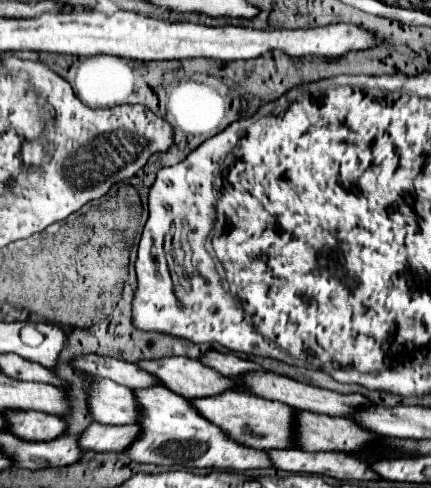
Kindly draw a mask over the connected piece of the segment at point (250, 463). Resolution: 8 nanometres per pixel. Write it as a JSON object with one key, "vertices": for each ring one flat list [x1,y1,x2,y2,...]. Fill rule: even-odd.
{"vertices":[[163,386,157,388,137,388,133,390,137,396,137,408,141,408,141,420,137,420,139,428,145,428,145,436,133,444,133,448,125,448,125,454,131,460,141,464,159,464,159,466,185,466,185,468,217,468,217,470,251,470,251,468,269,468,271,462,263,450,253,450,239,446,237,442,229,440,217,426,207,422,197,414,191,402]]}

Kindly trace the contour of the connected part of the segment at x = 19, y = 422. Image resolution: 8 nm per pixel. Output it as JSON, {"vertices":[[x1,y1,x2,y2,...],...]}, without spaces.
{"vertices":[[5,412,5,420,9,420,9,432,21,440,53,440,65,430,65,422,59,416,45,412]]}

